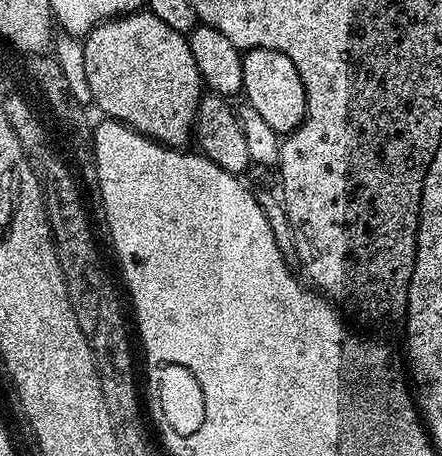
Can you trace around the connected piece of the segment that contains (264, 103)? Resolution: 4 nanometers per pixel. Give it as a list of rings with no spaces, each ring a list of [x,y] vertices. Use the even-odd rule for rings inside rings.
[[[248,48],[242,53],[242,57],[242,95],[245,97],[246,103],[251,104],[253,110],[257,110],[257,114],[261,114],[261,118],[265,118],[265,122],[269,122],[269,126],[273,126],[275,132],[280,134],[294,132],[307,113],[307,95],[305,86],[301,82],[301,76],[297,74],[297,66],[293,66],[293,62],[289,58],[285,58],[285,54],[268,48]]]

